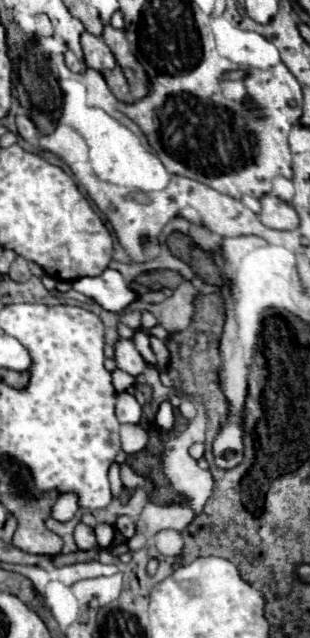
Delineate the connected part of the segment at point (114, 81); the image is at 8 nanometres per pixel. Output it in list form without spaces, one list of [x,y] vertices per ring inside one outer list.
[[[116,67],[114,71],[108,71],[106,73],[106,79],[108,79],[108,87],[116,93],[116,97],[120,101],[130,101],[130,91],[128,91],[128,83],[124,79],[124,73],[120,67]]]

